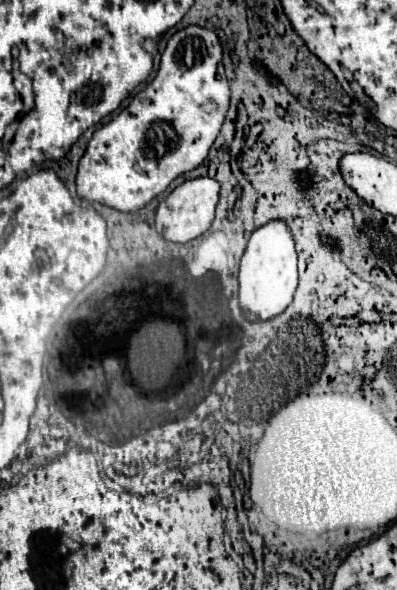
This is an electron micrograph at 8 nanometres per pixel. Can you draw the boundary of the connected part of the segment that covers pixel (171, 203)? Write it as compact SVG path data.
M195 178L187 180L181 186L177 186L157 208L157 218L155 218L155 228L157 232L169 240L169 242L189 242L203 232L209 230L213 216L215 216L215 206L219 202L219 184L217 180L211 178Z

